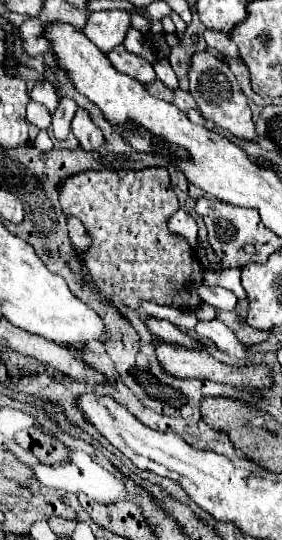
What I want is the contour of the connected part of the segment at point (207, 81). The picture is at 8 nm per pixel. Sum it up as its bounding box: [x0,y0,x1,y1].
[189,52,255,140]

